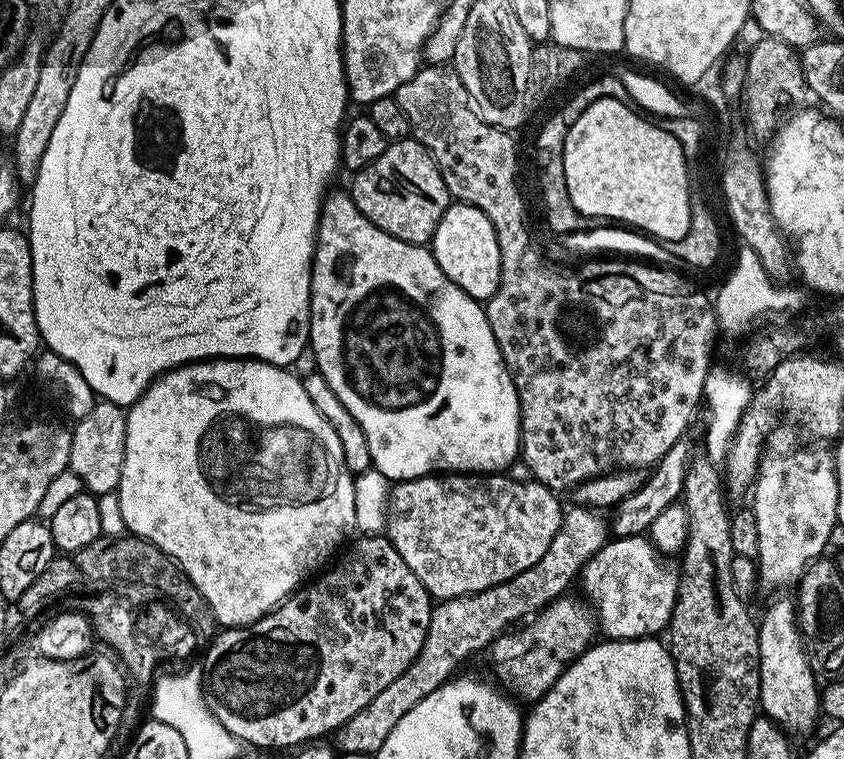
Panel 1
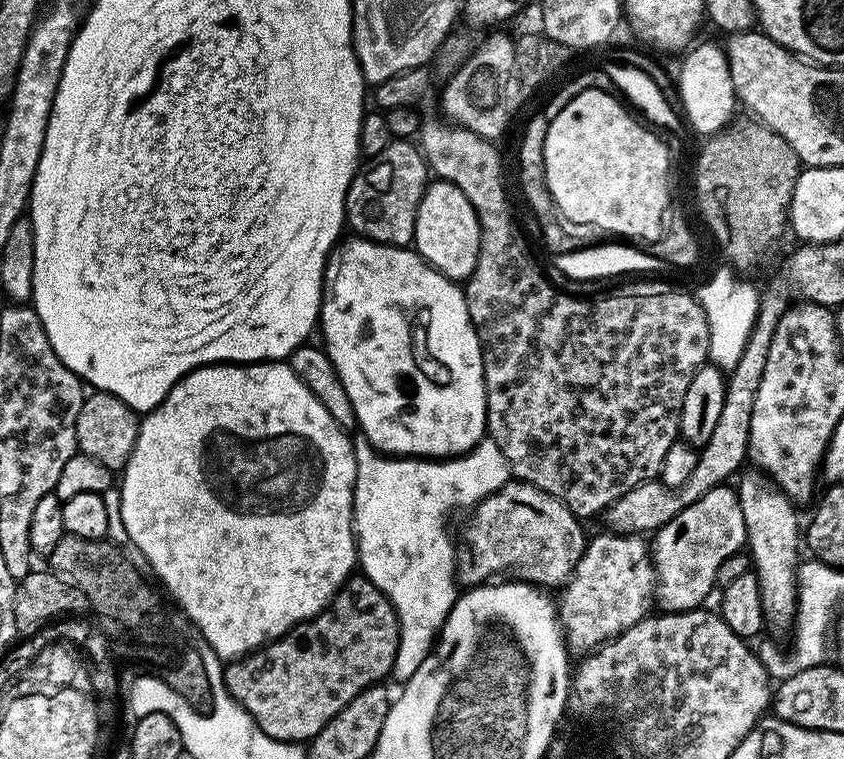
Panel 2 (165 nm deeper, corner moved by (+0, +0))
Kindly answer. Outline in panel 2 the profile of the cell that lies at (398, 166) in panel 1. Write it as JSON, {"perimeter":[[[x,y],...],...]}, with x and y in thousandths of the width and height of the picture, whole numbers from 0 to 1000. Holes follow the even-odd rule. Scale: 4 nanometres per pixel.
{"perimeter":[[[466,183],[453,203],[425,217],[408,262],[411,299],[432,316],[482,327],[491,318],[495,266],[509,241],[509,223],[492,188]]]}

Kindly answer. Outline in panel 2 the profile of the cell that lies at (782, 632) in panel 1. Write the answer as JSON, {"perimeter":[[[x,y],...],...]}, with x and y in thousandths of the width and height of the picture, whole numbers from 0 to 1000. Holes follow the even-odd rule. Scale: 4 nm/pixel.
{"perimeter":[[[904,621],[885,622],[876,628],[874,652],[879,688],[884,688],[886,705],[884,722],[900,773],[902,801],[911,823],[929,827],[934,822],[935,826],[943,809],[943,755],[950,738],[950,685],[943,681],[944,665]]]}

